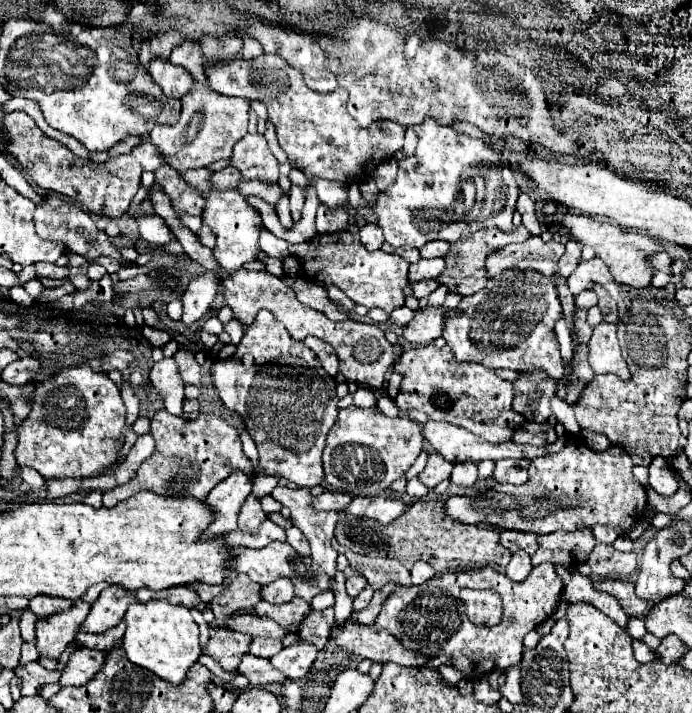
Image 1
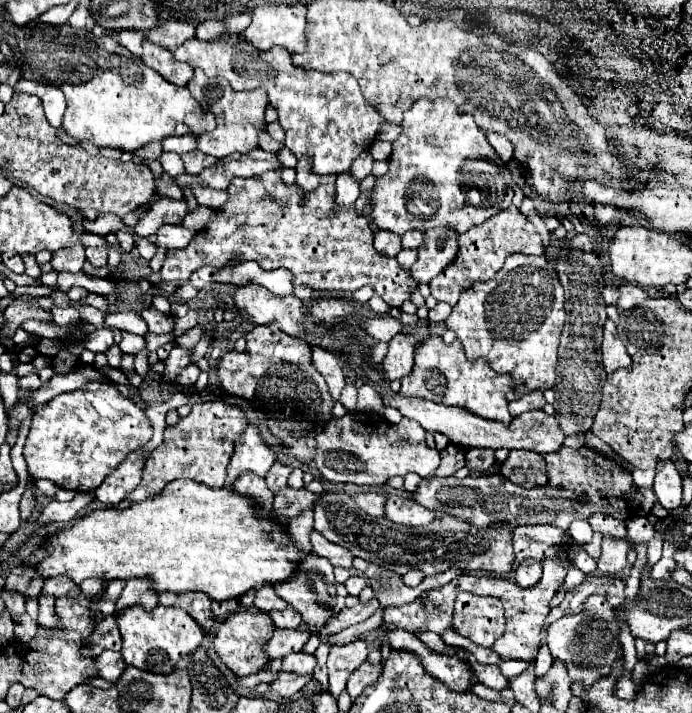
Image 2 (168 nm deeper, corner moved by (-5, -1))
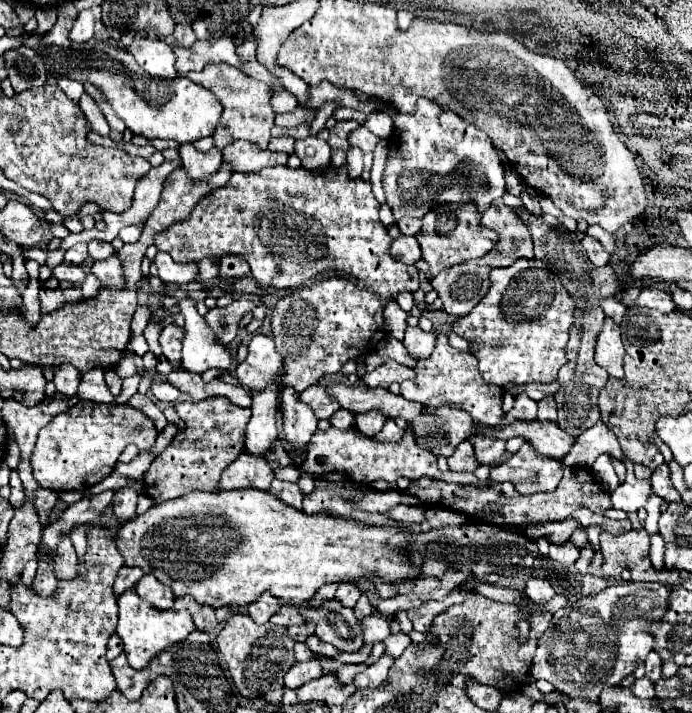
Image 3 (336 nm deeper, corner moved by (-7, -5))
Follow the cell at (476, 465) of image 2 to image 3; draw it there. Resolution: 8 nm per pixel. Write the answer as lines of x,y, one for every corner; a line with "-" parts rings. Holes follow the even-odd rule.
469,438
475,448
475,458
479,464
493,466
505,456
505,442
491,442
491,438

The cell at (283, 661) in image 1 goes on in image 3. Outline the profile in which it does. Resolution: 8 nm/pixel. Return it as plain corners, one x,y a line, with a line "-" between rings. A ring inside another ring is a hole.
309,660
309,662
297,662
289,668
289,672
285,674
285,686
287,688
299,688
303,682
309,682
309,680
315,680
323,676
321,672
321,666
315,662
315,660

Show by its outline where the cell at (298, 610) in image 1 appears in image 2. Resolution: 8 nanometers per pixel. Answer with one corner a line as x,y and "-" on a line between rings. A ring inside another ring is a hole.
287,606
285,610
273,610
269,612
269,616
277,628
297,628
301,624
301,616
291,606

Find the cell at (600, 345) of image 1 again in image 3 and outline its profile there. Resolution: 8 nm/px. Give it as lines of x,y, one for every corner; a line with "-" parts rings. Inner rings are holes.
605,318
603,330
595,346
595,362
603,366
609,372
609,376
623,378
623,358
625,358
625,348
619,326
611,318

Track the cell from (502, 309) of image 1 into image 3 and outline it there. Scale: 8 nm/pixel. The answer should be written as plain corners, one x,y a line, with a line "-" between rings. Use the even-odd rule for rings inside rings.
523,258
507,268
493,268
489,280
491,288
483,302
451,324
451,330
463,336
479,358
483,380
501,388
555,382
557,372
567,362
567,332
575,308
567,290
549,268
533,268
531,260

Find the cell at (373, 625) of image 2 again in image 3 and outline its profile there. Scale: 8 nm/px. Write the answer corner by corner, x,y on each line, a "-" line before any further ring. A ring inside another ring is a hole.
315,636
307,638
307,648
309,648
311,652
315,652
315,654
325,654
325,656
333,656
333,658
341,654
339,648
331,646
331,644
325,644
323,640
319,640
319,638
315,638

